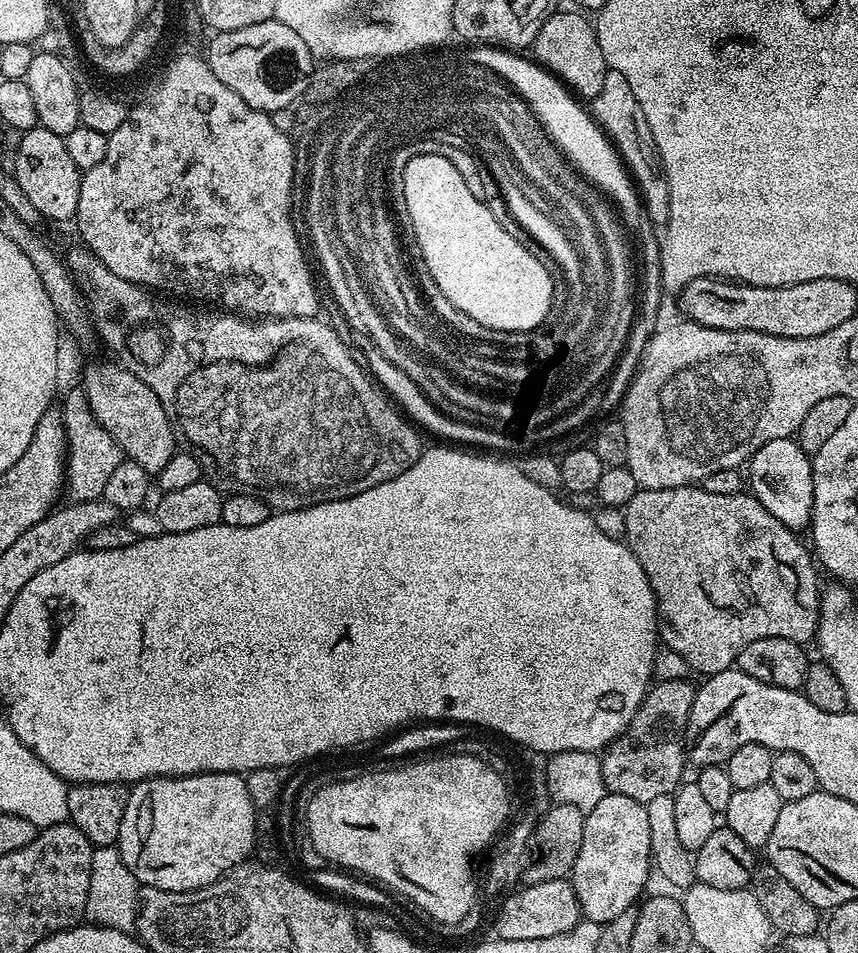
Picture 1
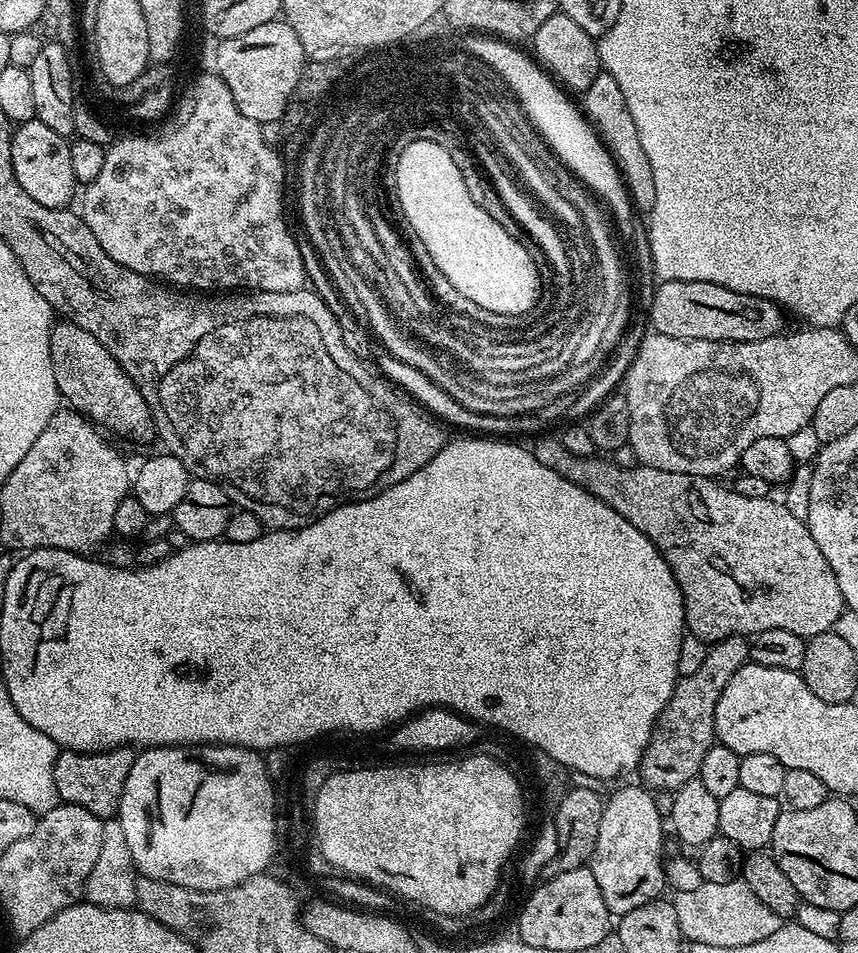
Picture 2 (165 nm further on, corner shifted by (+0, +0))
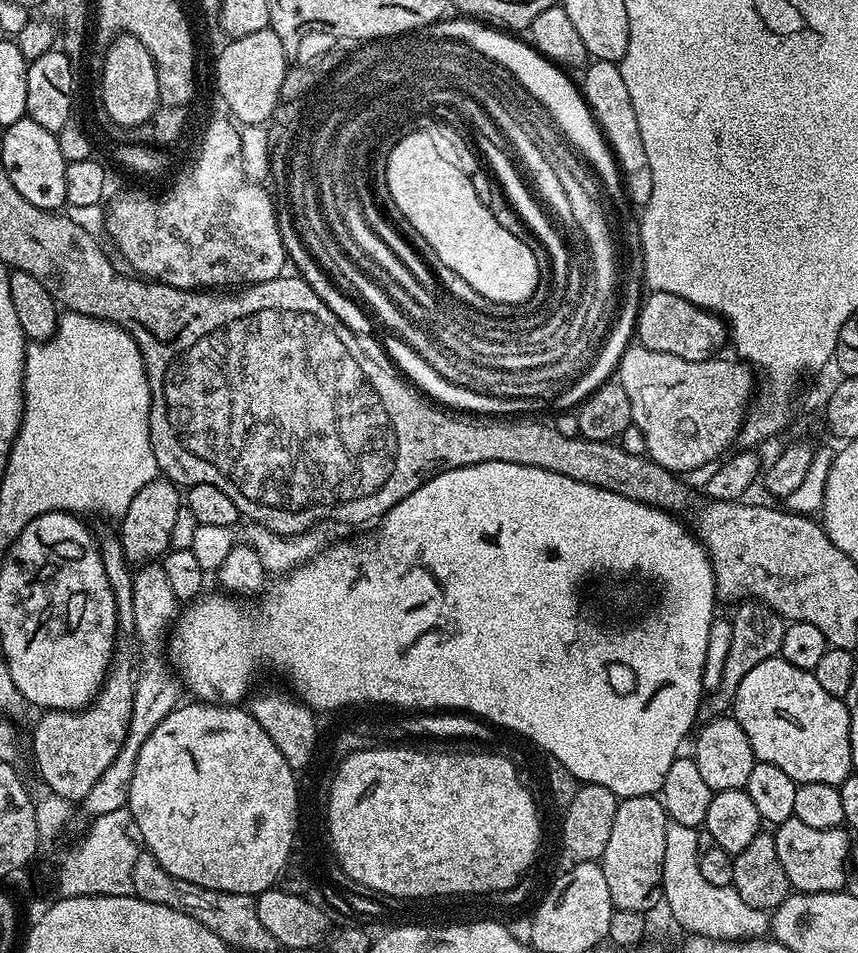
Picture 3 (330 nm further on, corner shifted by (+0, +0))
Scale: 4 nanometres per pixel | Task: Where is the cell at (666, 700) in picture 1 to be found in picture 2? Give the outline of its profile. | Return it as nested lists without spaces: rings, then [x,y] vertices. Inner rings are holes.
[[[742,636],[715,641],[708,649],[702,667],[695,674],[677,680],[674,694],[656,719],[652,737],[640,759],[639,779],[649,789],[661,788],[662,791],[671,793],[699,777],[702,758],[706,758],[706,750],[710,750],[716,740],[716,703],[718,698],[722,698],[722,690],[726,690],[726,682],[730,682],[730,678],[734,678],[734,674],[738,674],[738,670],[749,663],[748,646],[749,641]]]

